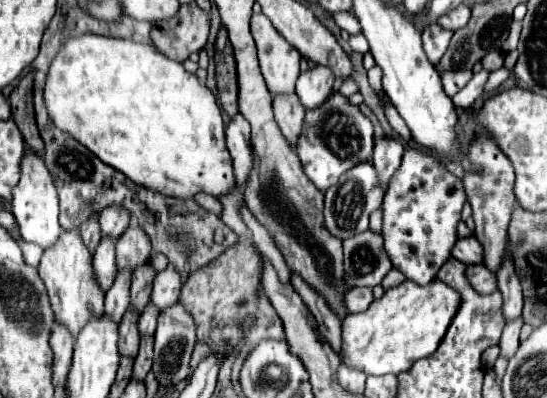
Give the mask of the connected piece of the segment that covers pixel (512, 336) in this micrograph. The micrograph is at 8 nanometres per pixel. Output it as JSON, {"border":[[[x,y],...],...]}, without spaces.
{"border":[[[523,319],[513,321],[513,323],[507,323],[505,329],[503,329],[499,347],[501,347],[501,357],[507,359],[507,361],[509,361],[509,359],[517,353],[517,349],[519,349],[519,331],[521,331],[521,325],[523,325]]]}

